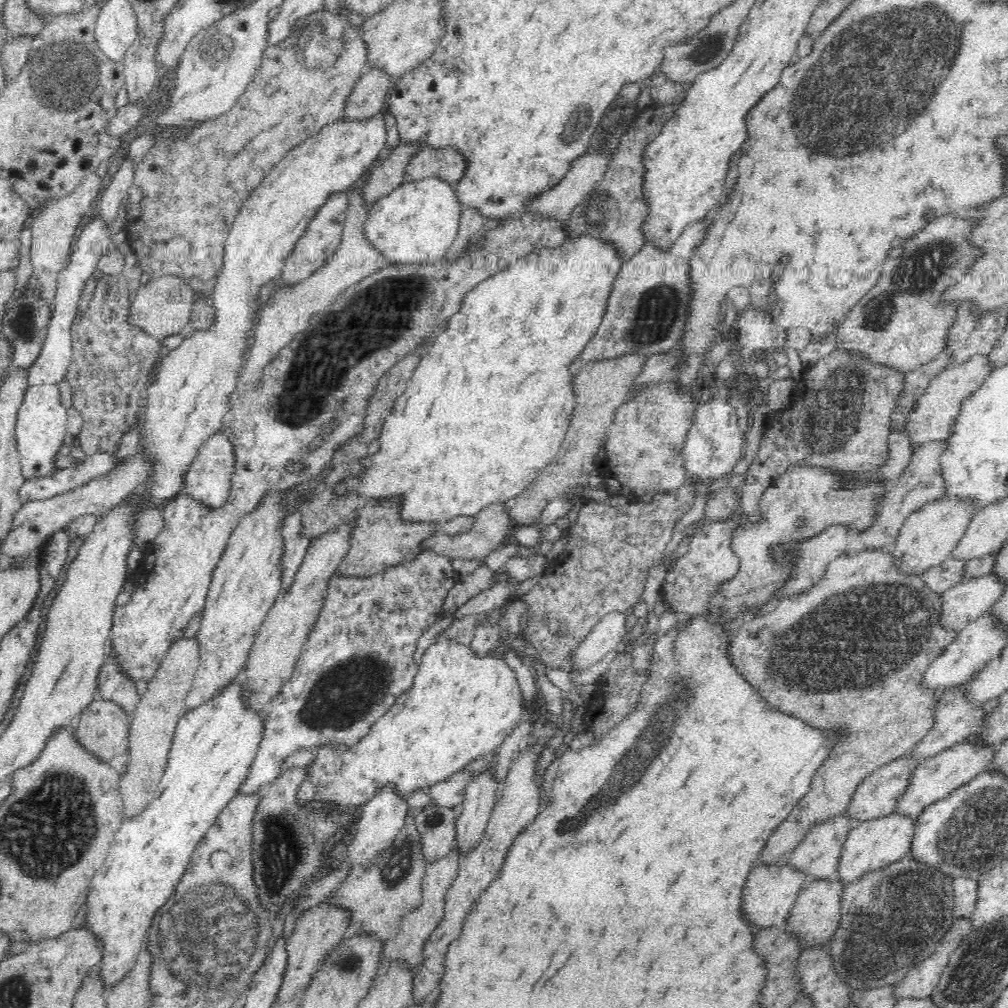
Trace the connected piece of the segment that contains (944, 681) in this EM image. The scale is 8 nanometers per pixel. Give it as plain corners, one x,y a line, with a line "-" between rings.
987,613
969,622
955,634
953,641
947,644
942,652
928,664
919,685
921,688
931,690
934,694
939,694
966,682
984,666
987,660
993,659
1007,643
1005,632
1006,629
995,626
995,622
989,618

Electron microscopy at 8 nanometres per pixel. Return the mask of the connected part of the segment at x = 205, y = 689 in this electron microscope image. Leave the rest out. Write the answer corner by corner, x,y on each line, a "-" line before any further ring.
279,492
266,494
263,506
240,520
240,524
230,535
224,554
214,567
205,599
203,600
200,630
196,632
195,644
199,652
199,663
193,676
193,684
184,698
184,715
190,713
216,698
222,690
226,690
234,680
237,680
245,669
254,639
264,622
265,614
270,610
280,594
279,558
282,550
282,539
279,533
281,516
287,511
290,500
297,500
296,494
279,496

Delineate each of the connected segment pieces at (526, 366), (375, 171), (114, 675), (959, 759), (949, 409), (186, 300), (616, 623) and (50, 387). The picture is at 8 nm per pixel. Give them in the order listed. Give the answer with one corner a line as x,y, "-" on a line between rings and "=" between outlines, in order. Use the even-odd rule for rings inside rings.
584,236
574,240
568,239
558,248
544,248
540,252
516,259
508,269
486,277
474,288
468,290
462,298
459,309
447,318
444,327
435,336
430,347
424,349
418,367
407,380
403,393
394,399
389,413
381,422
381,429
377,436
377,451
368,453
357,460
357,464
361,466
361,473
350,473
333,484
332,498
342,500
344,496
354,494
354,496
360,496
363,502
376,500
376,503
382,503
384,500
384,503
394,503
395,500
400,500
397,512
399,512
401,522
441,524
457,516
475,517
488,506
504,504
506,500
520,494
541,468
548,465
550,460
557,455
560,443
564,440
569,414
574,404
571,378
576,367
571,367
571,365
599,325
603,306
610,294
611,282
622,263
610,244
=
401,144
390,156
379,159
379,164
372,168
363,185
368,204
402,184
406,163
413,152
420,148
420,144
=
109,638
105,660
99,666
97,674
95,688
97,697
118,704
131,715
140,700
135,681
126,671
122,671
120,659
=
970,739
952,748
948,748
936,756
918,761
914,772
910,774
903,791
895,798
895,812
905,818
915,819
930,804
948,798
957,788
970,783
980,774
984,774
990,766
993,749
989,746
976,745
=
976,354
965,364
952,365
940,371
929,383
924,392
918,395
904,422
903,436
912,447
918,447
926,442
944,441
950,434
952,423
959,413
962,400
972,394
989,375
988,355
=
166,275
150,278
144,286
137,287
134,300
128,304
125,322
152,338
162,340
169,335
179,334
188,324
194,300
196,292
183,281
182,277
=
620,611
605,614
578,642
569,650
569,674
574,680
579,673
598,664
610,650
614,650
624,636
625,616
=
28,384
18,407
15,420
15,441
17,451
22,458
22,474
26,480
42,476
54,468
54,460
67,434
66,408
60,402
58,384

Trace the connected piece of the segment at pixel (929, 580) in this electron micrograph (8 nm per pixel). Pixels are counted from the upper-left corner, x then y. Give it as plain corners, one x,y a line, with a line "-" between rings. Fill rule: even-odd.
949,556
940,565
924,571
920,579
929,590
940,595
955,584
962,582
961,574
963,573
963,568
964,560
956,560

